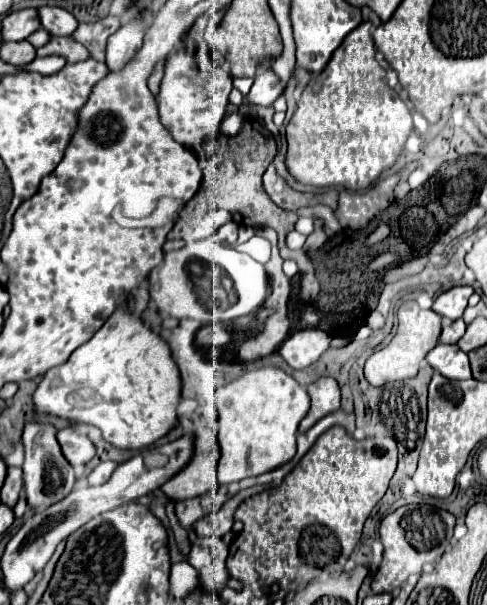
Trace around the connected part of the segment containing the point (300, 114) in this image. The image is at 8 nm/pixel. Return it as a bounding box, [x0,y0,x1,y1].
[285,22,411,190]

